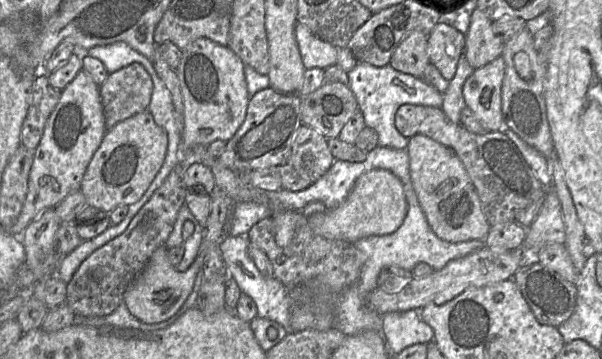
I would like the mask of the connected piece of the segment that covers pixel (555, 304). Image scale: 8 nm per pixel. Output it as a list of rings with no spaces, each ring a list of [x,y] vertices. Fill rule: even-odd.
[[[537,257],[520,267],[512,279],[539,323],[557,328],[573,314],[577,295],[575,285],[542,265]]]

